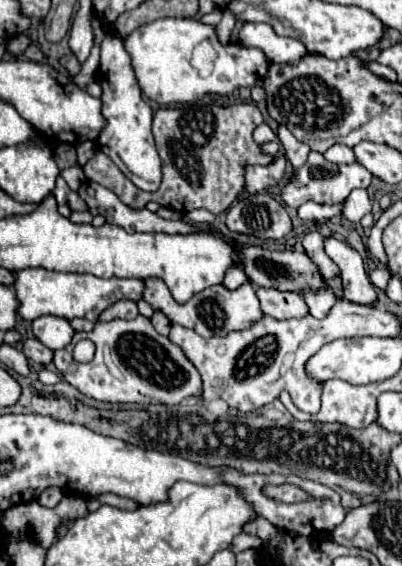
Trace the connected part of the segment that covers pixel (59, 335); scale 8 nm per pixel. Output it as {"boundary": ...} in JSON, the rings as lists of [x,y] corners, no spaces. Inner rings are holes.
{"boundary":[[[45,315],[33,321],[33,335],[51,351],[63,349],[65,345],[71,343],[73,337],[73,327],[69,325],[67,319],[61,317],[53,317],[53,315]]]}

